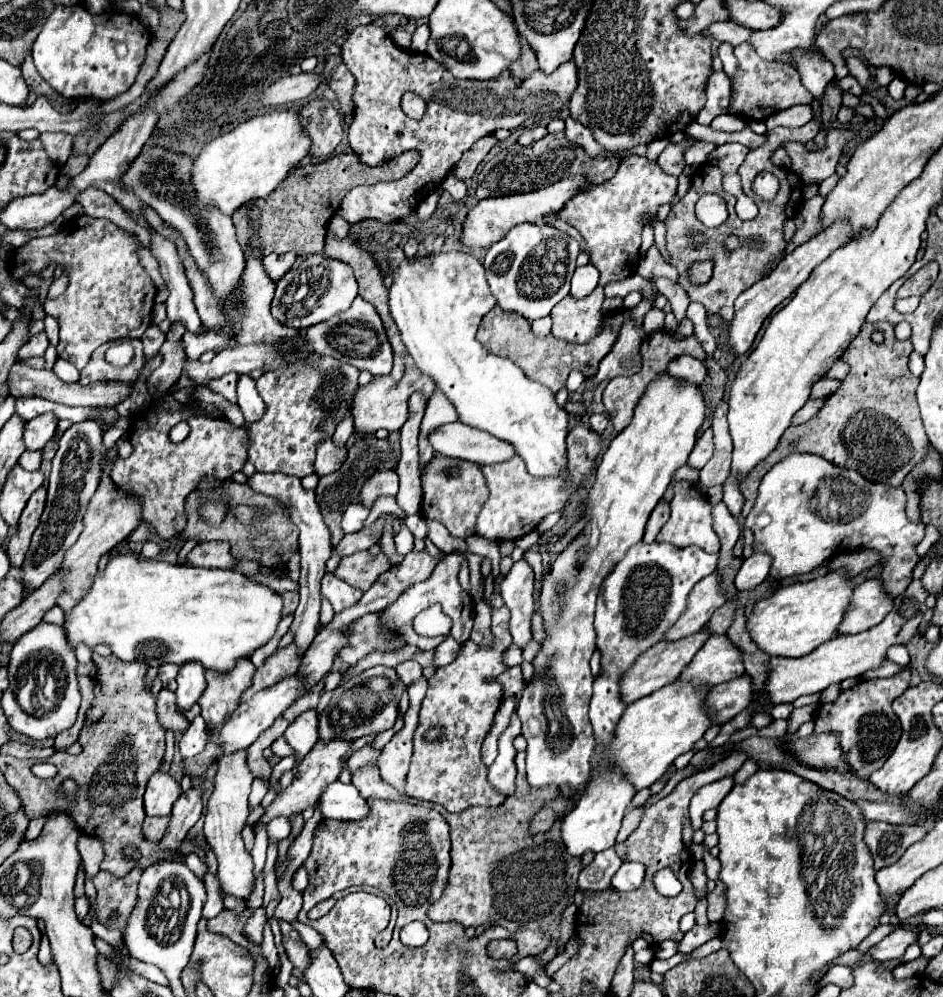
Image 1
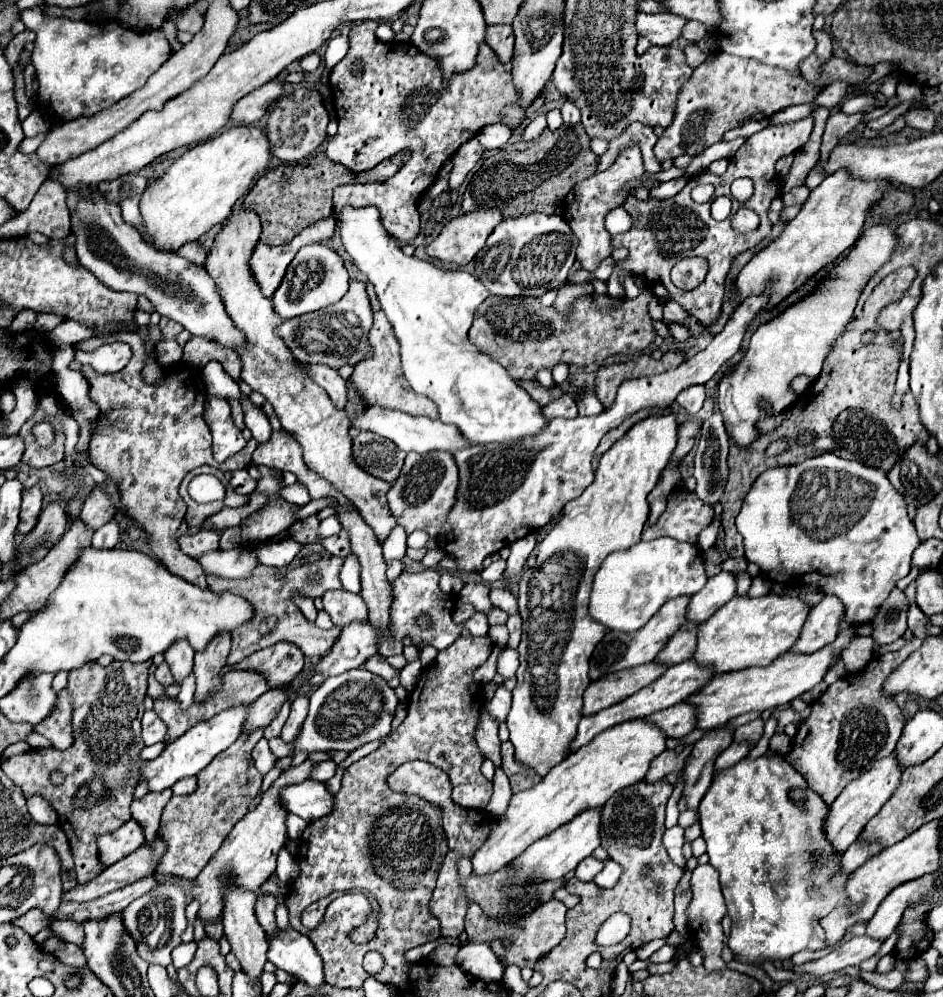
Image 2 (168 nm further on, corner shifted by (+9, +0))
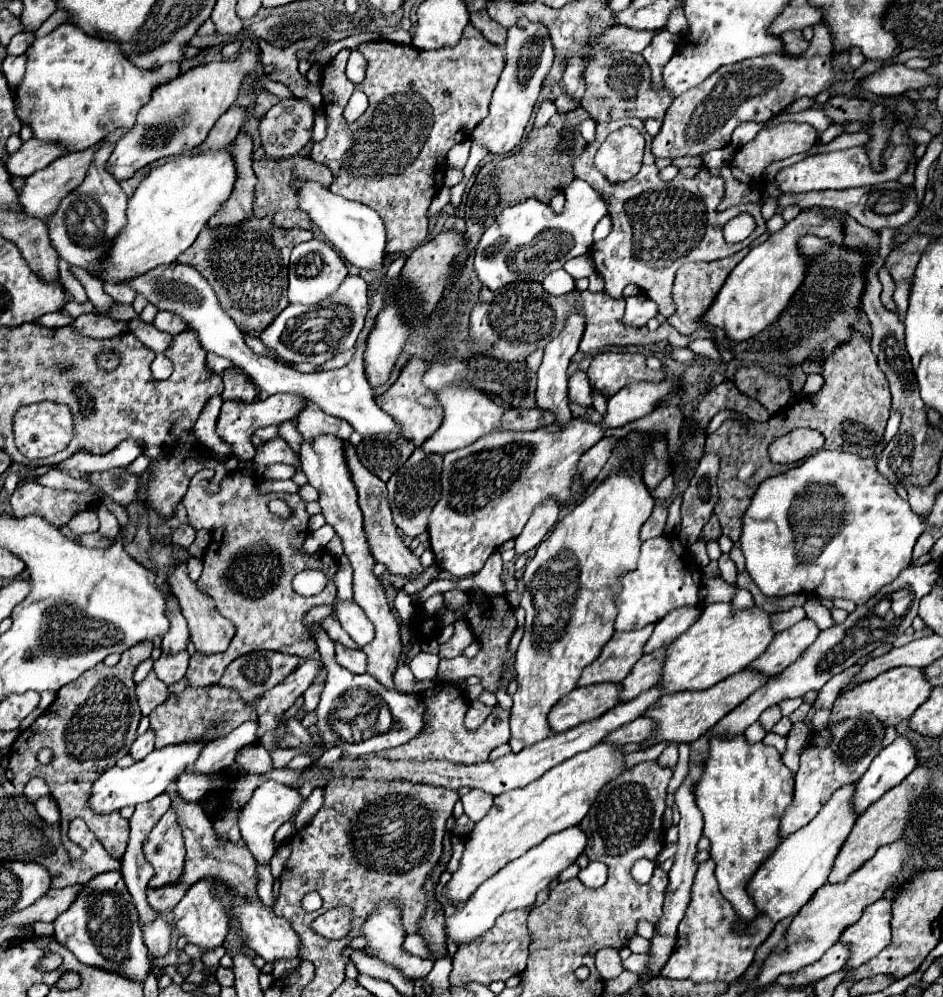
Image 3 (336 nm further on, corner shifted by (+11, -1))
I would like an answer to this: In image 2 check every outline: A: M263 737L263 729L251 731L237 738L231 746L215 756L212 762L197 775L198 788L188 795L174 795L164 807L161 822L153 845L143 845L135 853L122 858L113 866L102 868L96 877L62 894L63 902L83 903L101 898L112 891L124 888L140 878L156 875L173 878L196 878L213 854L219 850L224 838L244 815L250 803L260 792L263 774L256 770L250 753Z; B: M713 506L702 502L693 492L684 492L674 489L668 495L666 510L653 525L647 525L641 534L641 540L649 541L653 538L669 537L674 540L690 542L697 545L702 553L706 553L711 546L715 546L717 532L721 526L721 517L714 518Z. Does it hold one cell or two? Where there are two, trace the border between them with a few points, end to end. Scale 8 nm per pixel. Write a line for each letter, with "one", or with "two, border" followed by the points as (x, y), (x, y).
A: two, border (158, 835), (163, 841), (164, 850), (157, 860), (155, 874)
B: two, border (714, 518), (697, 536), (697, 544)

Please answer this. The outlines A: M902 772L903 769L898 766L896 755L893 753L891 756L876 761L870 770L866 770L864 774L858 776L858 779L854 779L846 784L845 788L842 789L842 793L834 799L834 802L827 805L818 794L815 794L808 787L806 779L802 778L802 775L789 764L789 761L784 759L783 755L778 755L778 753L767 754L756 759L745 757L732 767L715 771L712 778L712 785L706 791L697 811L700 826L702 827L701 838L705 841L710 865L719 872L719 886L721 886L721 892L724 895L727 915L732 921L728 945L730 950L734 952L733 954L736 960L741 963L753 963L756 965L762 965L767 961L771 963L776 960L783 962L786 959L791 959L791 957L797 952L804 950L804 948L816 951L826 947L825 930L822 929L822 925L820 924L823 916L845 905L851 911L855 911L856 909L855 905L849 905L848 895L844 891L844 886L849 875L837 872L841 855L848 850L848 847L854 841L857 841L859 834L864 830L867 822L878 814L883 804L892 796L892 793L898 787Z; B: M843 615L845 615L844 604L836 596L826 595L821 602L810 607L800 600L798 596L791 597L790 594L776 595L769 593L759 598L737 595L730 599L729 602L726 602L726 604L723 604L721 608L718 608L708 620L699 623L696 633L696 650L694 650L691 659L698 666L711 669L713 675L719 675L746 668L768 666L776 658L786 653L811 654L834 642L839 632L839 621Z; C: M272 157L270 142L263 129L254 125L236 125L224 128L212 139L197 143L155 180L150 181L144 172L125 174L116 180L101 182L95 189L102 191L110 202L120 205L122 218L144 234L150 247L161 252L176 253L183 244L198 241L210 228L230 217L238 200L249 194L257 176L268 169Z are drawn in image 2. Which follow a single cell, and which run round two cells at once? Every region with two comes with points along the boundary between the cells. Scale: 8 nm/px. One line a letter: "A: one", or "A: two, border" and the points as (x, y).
A: two, border (829, 805), (823, 821), (823, 835), (830, 852), (840, 855)
B: two, border (811, 607), (797, 639), (789, 647), (789, 652)
C: two, border (151, 181), (141, 193), (138, 203), (144, 233)

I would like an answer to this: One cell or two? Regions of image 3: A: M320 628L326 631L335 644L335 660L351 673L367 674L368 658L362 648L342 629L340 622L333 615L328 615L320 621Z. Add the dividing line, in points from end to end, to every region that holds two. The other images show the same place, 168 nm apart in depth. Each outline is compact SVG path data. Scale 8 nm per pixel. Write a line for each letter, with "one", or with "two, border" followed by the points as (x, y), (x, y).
A: two, border (334, 643), (339, 642), (347, 648), (358, 648)

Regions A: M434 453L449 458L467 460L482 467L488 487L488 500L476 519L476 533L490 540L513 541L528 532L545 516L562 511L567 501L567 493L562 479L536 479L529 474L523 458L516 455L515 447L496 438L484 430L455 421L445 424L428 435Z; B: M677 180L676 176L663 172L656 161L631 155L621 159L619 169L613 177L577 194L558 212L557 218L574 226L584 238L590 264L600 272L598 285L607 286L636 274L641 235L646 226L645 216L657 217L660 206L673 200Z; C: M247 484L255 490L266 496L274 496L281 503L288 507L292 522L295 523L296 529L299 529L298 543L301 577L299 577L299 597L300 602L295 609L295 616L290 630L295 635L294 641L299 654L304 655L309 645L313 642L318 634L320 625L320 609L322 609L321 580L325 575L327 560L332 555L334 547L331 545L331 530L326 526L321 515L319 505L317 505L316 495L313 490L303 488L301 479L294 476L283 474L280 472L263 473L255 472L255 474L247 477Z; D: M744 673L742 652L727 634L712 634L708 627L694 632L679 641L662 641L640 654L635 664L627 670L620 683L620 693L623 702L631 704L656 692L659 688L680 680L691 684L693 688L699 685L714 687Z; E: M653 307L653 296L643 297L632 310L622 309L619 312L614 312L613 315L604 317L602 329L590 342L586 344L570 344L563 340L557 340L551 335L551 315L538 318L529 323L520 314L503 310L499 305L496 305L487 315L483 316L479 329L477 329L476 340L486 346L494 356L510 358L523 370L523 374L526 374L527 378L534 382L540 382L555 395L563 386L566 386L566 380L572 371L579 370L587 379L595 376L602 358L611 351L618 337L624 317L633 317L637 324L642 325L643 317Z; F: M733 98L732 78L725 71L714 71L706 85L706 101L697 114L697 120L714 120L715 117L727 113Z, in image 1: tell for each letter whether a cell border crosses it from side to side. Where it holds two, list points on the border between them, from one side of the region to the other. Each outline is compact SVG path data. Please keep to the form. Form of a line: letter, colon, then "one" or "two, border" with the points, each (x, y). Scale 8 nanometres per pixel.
A: two, border (515, 455), (504, 461), (481, 466)
B: one
C: one
D: two, border (712, 634), (679, 673), (679, 679)
E: two, border (531, 323), (531, 331), (536, 337), (550, 335)
F: one

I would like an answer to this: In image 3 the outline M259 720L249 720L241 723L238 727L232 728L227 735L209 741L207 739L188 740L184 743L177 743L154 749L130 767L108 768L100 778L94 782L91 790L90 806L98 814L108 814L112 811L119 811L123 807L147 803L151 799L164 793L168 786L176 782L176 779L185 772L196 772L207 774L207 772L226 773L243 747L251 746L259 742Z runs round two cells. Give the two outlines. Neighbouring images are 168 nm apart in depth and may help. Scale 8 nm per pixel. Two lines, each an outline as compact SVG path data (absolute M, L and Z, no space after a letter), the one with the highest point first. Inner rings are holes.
M249 720L232 728L227 735L209 741L200 758L187 772L207 774L207 772L226 773L243 747L259 742L259 720Z
M195 739L168 745L162 749L154 749L148 756L130 767L108 768L108 771L100 774L100 778L92 786L90 797L92 810L98 814L108 814L127 806L135 808L135 805L147 803L147 801L158 797L160 793L167 790L168 786L176 782L180 775L187 772L188 767L196 763L208 742L207 739Z

